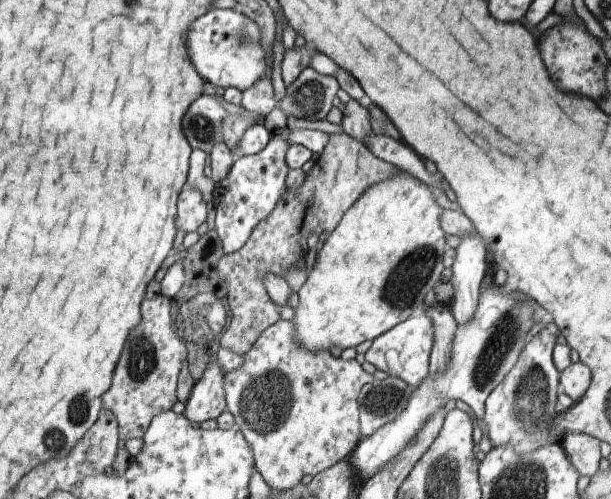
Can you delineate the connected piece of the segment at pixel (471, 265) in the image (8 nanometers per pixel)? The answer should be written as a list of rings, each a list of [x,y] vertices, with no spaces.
[[[472,231],[460,234],[461,242],[456,247],[456,258],[451,271],[450,283],[454,288],[454,297],[449,304],[451,313],[458,324],[469,323],[474,316],[481,294],[480,286],[488,271],[488,254],[480,235]]]

